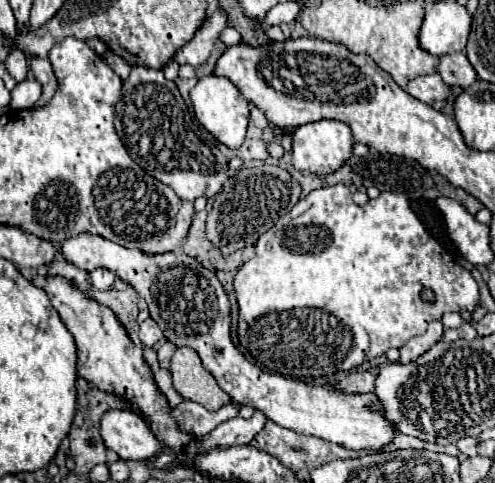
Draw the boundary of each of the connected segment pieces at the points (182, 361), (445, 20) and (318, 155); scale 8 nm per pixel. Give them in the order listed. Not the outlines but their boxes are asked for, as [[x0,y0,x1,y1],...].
[[169,347,231,409],[419,1,471,57],[293,121,351,175]]

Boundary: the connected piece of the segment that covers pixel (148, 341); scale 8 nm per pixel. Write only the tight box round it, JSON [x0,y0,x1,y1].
[139,319,163,347]

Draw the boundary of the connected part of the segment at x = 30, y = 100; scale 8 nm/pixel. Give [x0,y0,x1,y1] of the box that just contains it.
[11,77,41,109]

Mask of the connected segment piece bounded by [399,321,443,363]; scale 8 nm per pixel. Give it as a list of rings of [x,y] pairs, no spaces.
[[[431,321],[427,331],[419,337],[413,337],[409,339],[403,347],[401,347],[401,363],[409,363],[409,361],[415,361],[419,355],[423,355],[427,349],[431,349],[443,335],[443,325],[441,321]]]

